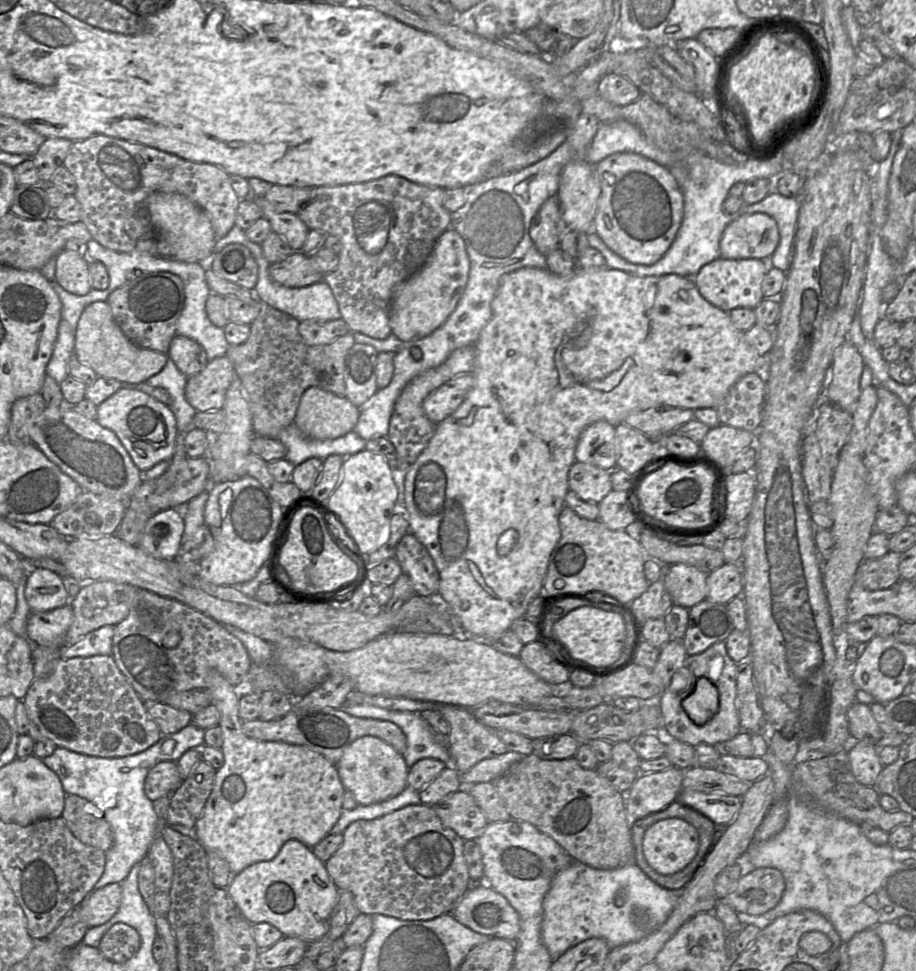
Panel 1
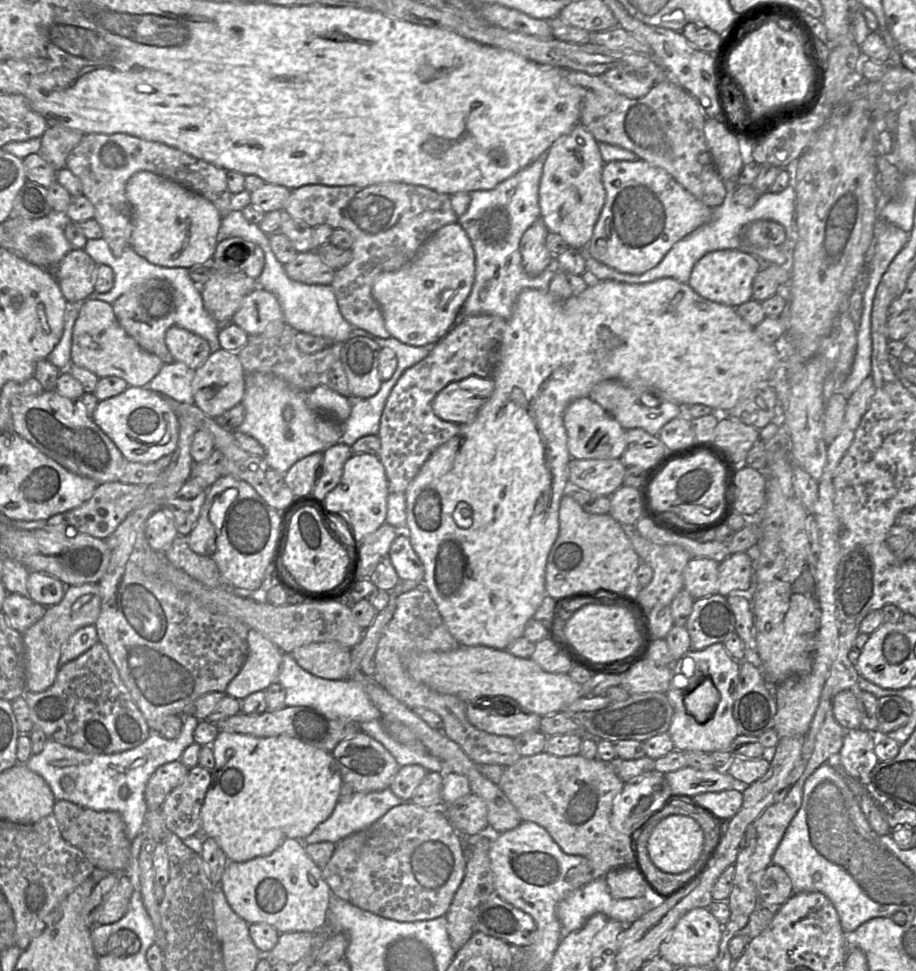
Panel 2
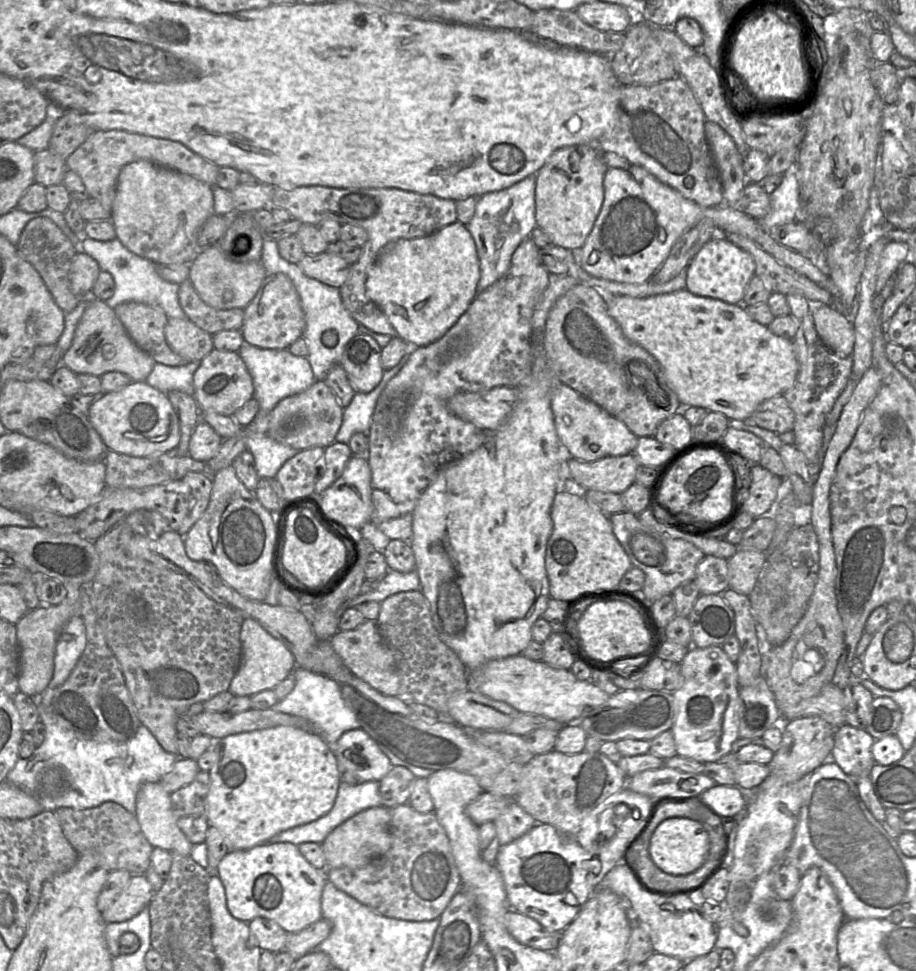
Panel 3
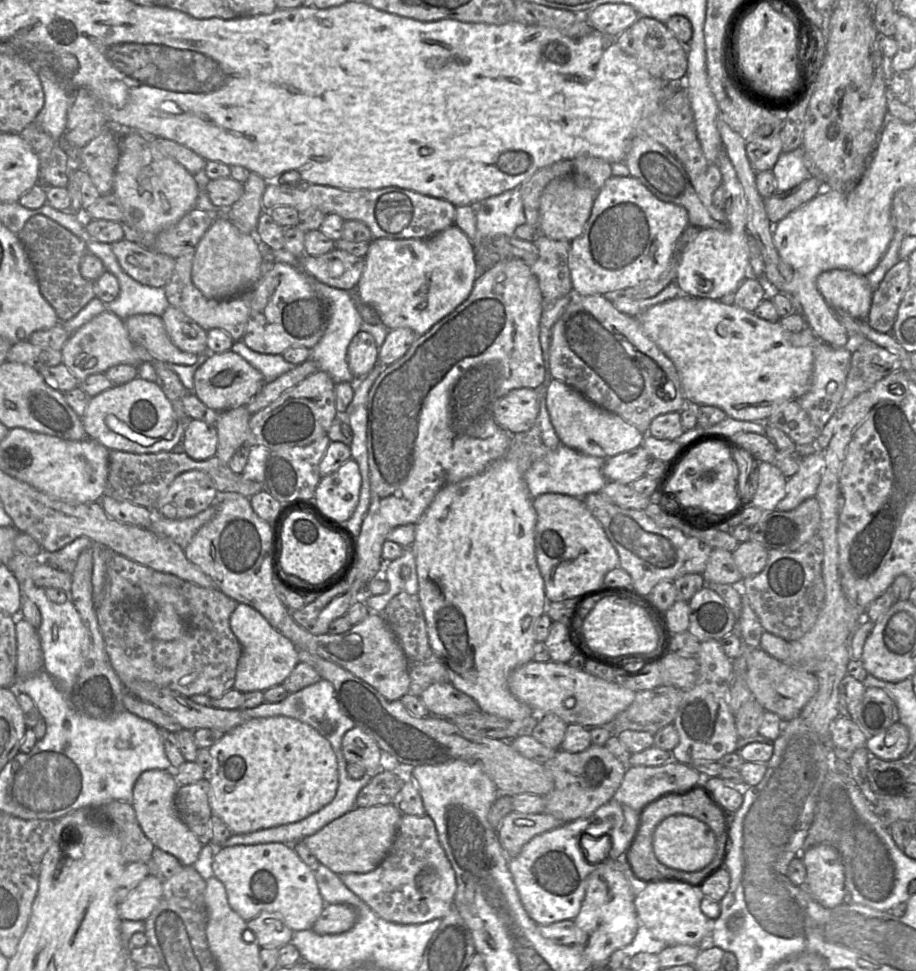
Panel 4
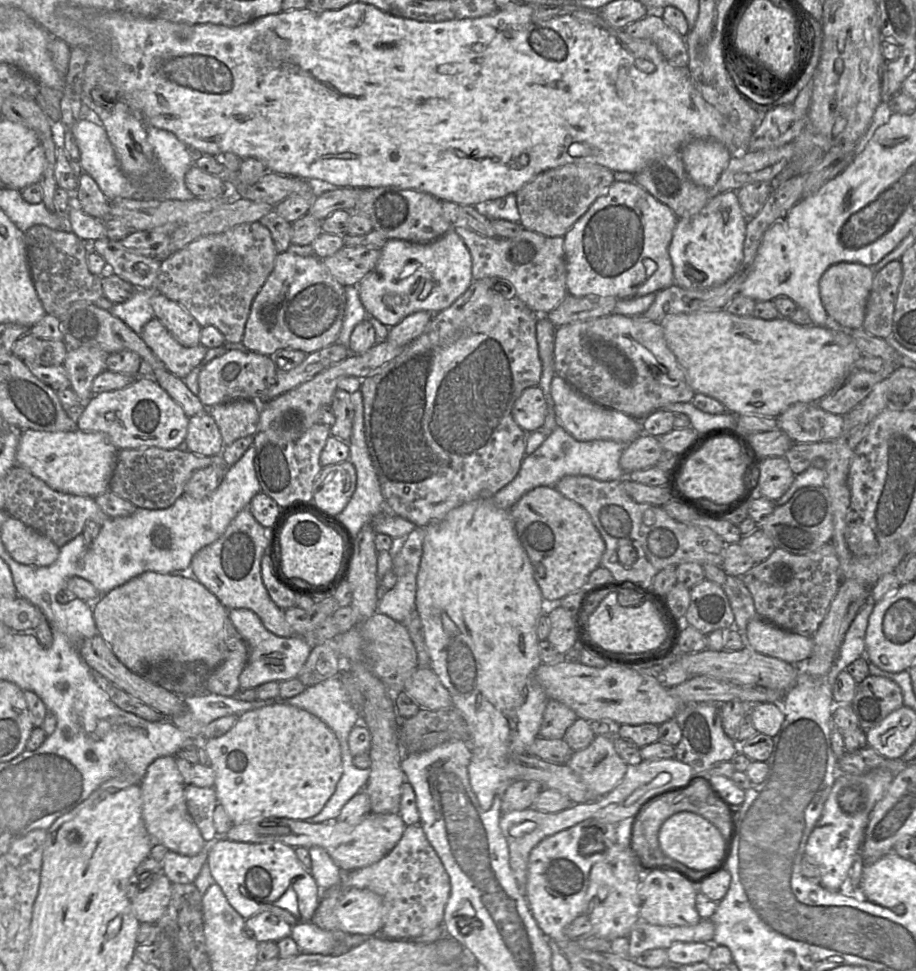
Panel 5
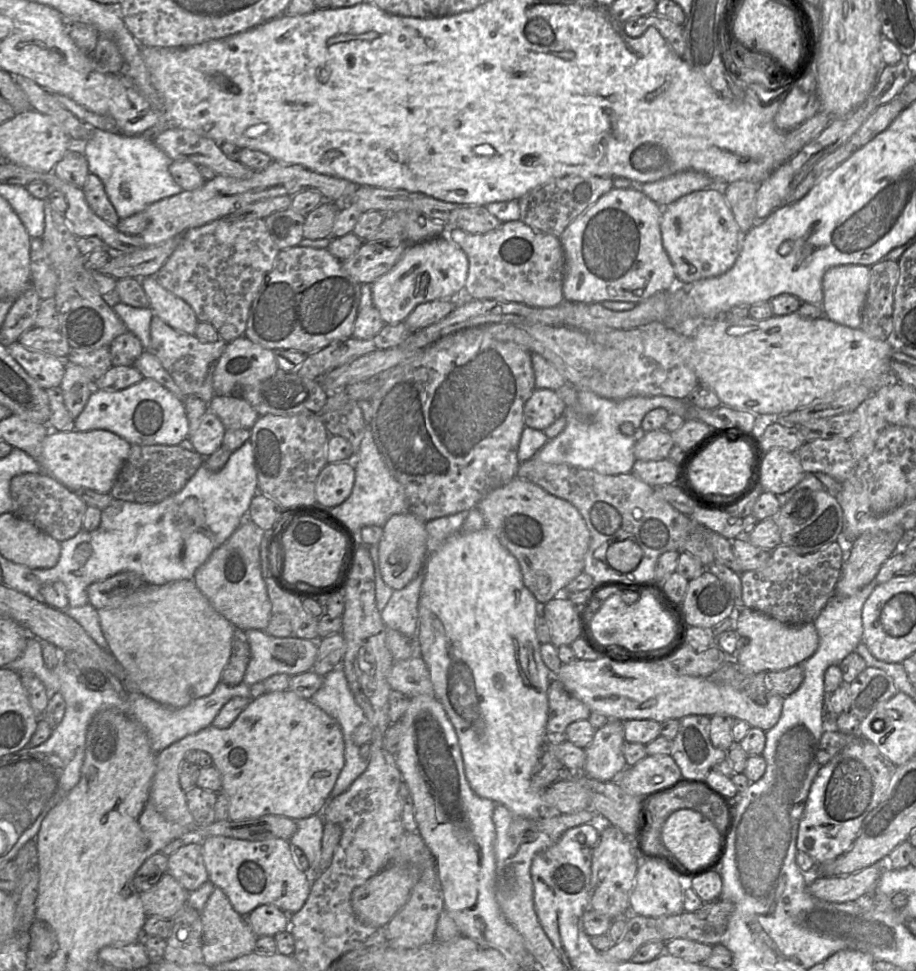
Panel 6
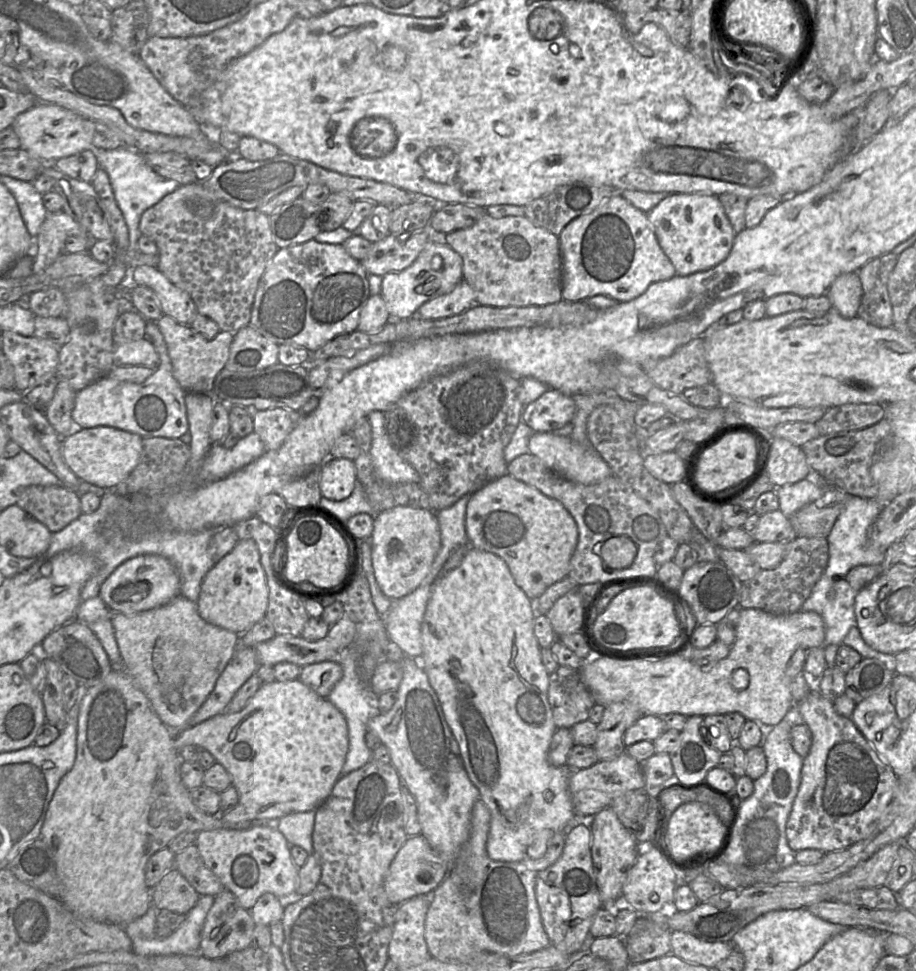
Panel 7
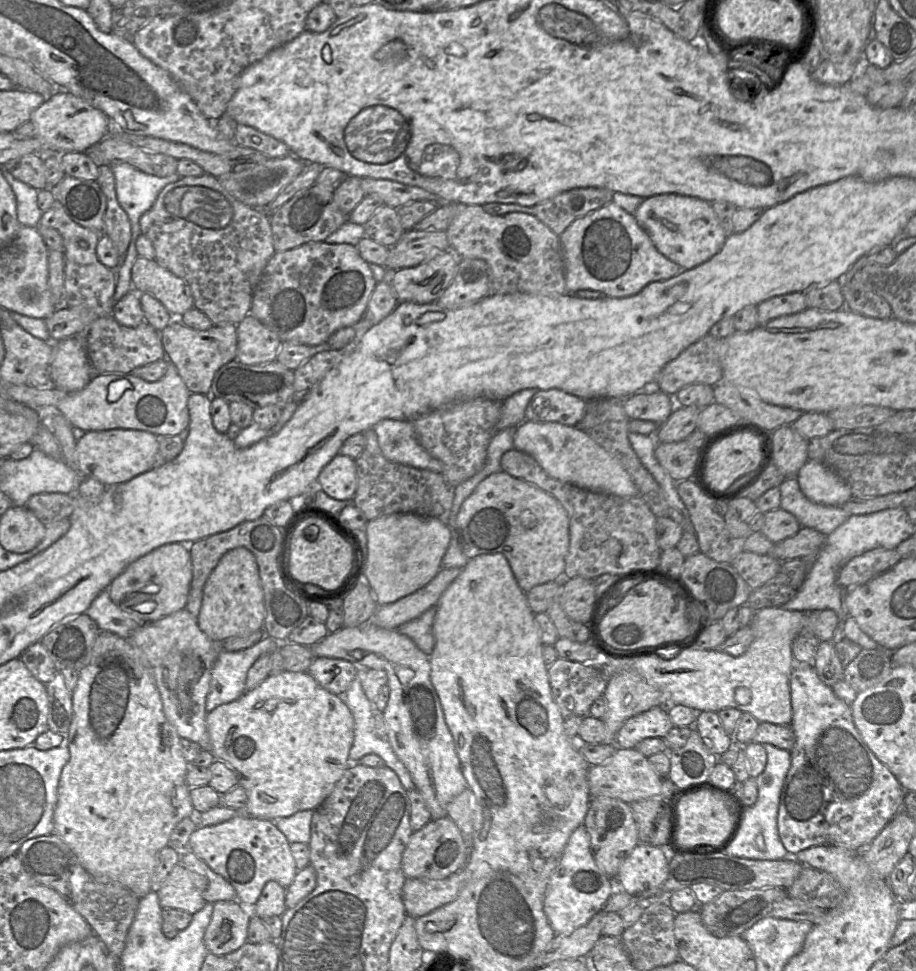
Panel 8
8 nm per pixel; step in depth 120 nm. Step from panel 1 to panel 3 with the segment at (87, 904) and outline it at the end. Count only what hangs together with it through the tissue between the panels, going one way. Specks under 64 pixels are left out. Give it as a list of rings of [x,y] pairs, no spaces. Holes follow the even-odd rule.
[[[133,874],[128,886],[114,901],[114,903],[102,911],[105,922],[127,921],[146,906],[149,907],[155,891],[145,874]]]

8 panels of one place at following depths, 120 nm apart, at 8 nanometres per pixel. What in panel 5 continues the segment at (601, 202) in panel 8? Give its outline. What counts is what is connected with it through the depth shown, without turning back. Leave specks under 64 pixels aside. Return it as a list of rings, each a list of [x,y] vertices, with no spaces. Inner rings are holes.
[[[566,164],[546,170],[516,193],[519,223],[523,228],[542,235],[564,236],[614,181],[614,172],[597,164]]]

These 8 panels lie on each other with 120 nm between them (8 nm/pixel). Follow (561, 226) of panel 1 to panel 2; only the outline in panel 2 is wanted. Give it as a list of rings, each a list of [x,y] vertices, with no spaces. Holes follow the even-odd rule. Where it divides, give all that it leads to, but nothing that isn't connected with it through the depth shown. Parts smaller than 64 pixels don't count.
[[[541,218],[525,231],[520,241],[522,266],[531,276],[539,276],[552,262],[555,256],[546,247],[546,237],[549,233]]]

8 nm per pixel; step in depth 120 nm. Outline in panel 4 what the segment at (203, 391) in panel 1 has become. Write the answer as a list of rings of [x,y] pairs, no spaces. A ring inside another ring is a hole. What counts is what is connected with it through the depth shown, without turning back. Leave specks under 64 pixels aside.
[[[235,352],[211,353],[210,357],[200,366],[194,374],[194,394],[207,407],[217,412],[241,406],[246,406],[262,389],[266,381],[263,375],[250,365],[243,357]]]

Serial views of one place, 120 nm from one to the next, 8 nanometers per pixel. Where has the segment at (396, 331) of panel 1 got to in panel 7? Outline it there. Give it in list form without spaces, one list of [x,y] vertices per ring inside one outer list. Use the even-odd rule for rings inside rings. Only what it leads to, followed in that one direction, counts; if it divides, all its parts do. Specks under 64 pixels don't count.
[[[433,235],[415,261],[407,268],[382,277],[381,296],[392,320],[415,316],[422,304],[451,291],[463,280],[463,260],[443,242],[443,235]]]

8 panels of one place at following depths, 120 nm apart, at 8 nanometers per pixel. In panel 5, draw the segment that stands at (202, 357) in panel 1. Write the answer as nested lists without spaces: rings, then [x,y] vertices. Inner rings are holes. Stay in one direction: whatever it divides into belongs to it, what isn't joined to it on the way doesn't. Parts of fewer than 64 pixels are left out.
[[[155,291],[151,292],[150,304],[154,317],[167,328],[177,342],[185,347],[200,344],[202,327],[181,305]]]

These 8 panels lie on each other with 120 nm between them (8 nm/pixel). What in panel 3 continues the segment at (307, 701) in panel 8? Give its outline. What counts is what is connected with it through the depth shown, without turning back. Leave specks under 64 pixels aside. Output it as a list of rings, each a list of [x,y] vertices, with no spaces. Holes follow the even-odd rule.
[[[277,726],[244,732],[216,740],[211,750],[214,762],[209,770],[208,822],[224,835],[231,850],[248,850],[267,843],[283,831],[319,819],[335,803],[341,781],[338,762],[330,745],[313,731]],[[148,782],[140,786],[136,795],[135,816],[142,833],[153,847],[191,856],[193,844],[179,828],[171,794],[160,782]]]

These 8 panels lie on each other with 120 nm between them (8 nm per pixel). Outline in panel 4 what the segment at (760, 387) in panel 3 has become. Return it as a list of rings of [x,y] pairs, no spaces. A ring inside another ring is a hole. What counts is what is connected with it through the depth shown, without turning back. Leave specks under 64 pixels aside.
[[[678,295],[671,300],[656,304],[648,308],[637,318],[644,333],[651,340],[653,340],[674,363],[680,377],[685,398],[688,403],[718,407],[726,413],[727,417],[731,417],[736,420],[766,423],[768,417],[780,403],[787,400],[797,400],[810,388],[814,366],[813,351],[816,343],[821,340],[808,327],[801,332],[791,332],[786,330],[779,322],[769,322],[758,318],[752,312],[734,305],[729,300],[712,300],[691,297],[688,295]]]

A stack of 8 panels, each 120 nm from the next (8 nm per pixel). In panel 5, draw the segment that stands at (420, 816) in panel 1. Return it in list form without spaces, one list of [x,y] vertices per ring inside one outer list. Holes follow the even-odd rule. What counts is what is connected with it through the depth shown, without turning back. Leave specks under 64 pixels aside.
[[[420,823],[405,827],[402,838],[378,862],[346,873],[345,889],[367,889],[378,894],[384,905],[380,935],[391,940],[411,940],[443,924],[450,894],[450,879]]]

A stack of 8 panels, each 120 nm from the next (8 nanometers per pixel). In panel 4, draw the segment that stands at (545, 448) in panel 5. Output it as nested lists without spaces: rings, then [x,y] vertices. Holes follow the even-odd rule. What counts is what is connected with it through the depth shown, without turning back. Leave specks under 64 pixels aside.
[[[560,443],[555,449],[544,450],[539,454],[524,478],[532,498],[546,493],[583,498],[590,493],[600,492],[608,482],[603,474],[605,461],[603,457],[587,455]]]

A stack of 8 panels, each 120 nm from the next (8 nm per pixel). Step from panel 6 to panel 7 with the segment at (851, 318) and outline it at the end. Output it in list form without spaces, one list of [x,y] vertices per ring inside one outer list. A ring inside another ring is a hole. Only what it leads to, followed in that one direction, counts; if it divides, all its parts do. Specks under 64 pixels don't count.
[[[857,271],[838,276],[825,294],[830,298],[833,310],[841,316],[844,318],[858,316],[863,288]]]

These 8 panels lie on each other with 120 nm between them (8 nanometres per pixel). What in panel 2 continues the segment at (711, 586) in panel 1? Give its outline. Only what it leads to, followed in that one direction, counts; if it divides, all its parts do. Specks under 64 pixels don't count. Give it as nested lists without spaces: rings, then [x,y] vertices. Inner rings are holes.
[[[746,552],[731,554],[718,567],[718,593],[727,597],[731,593],[747,591],[752,585],[754,559]]]

